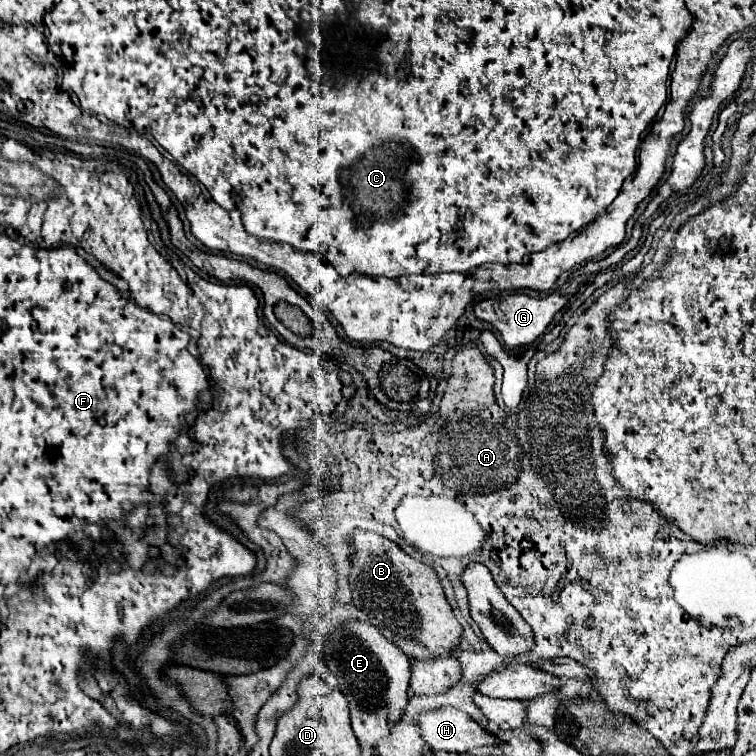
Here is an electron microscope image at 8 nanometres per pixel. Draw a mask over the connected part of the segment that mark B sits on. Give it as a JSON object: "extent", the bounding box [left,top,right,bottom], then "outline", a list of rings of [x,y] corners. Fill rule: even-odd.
{"extent":[349,529,461,657],"outline":[[[357,529],[351,537],[351,573],[349,585],[353,603],[367,619],[403,653],[411,657],[435,657],[435,653],[451,653],[459,645],[461,625],[457,623],[431,565],[407,555],[397,543]]]}

